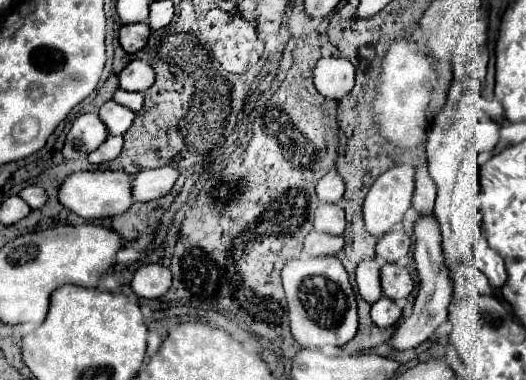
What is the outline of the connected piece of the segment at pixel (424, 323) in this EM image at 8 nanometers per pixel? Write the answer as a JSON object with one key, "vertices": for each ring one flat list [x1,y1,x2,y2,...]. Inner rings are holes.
{"vertices":[[422,217,416,223,414,235,416,235,414,259,416,259,416,269,418,269,418,277,420,277,420,291,414,301,412,315,408,319,404,319,402,325,398,325,396,333,390,339,390,345,398,351,406,351,406,349,412,349,412,347,424,343,446,321,448,305,452,301,452,277,450,277,450,269,444,263,442,237,440,237,440,229,438,229,438,223,434,221,434,217]]}

